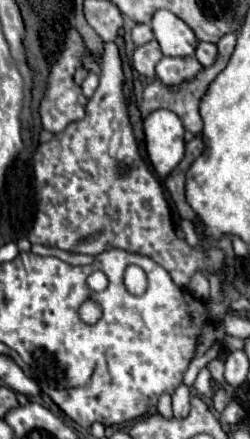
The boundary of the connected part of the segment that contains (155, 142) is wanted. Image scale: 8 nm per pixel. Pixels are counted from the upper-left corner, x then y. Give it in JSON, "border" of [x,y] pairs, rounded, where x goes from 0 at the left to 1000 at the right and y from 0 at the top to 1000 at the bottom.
{"border":[[[624,251],[576,269],[592,360],[640,405],[664,405],[736,355],[736,287],[680,251]]]}

